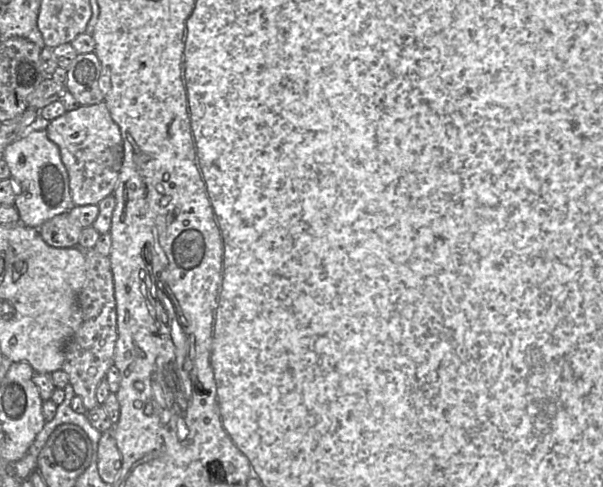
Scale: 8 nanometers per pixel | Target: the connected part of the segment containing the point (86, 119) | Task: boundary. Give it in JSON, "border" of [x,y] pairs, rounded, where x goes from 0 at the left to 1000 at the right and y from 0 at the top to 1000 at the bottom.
{"border":[[[174,207],[134,216],[71,255],[80,283],[100,308],[123,421],[163,421],[174,405],[186,400],[202,345],[206,306],[199,265],[184,242]]]}

